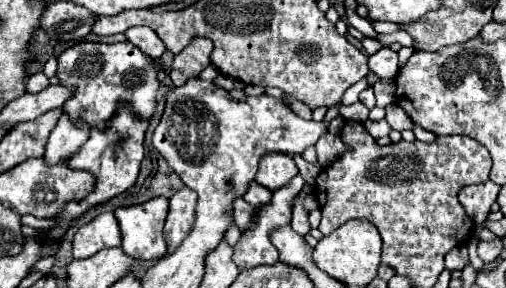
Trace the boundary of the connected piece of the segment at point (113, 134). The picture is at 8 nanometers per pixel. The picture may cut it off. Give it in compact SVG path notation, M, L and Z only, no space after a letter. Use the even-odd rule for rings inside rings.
M119 108L119 112L115 112L115 120L111 120L111 124L107 124L107 132L99 132L97 128L91 128L91 136L89 140L83 144L83 148L79 148L79 152L75 156L71 156L69 164L75 170L87 170L91 174L95 174L97 184L95 190L91 194L87 194L81 202L69 202L65 204L65 210L57 216L59 220L59 228L43 232L45 240L61 240L67 232L67 222L71 218L75 218L77 214L83 214L85 210L89 210L91 206L111 200L113 196L125 192L127 188L131 188L137 180L139 174L139 164L143 160L143 138L145 138L145 130L149 126L149 120L139 120L139 116L135 116L131 112L131 108Z

